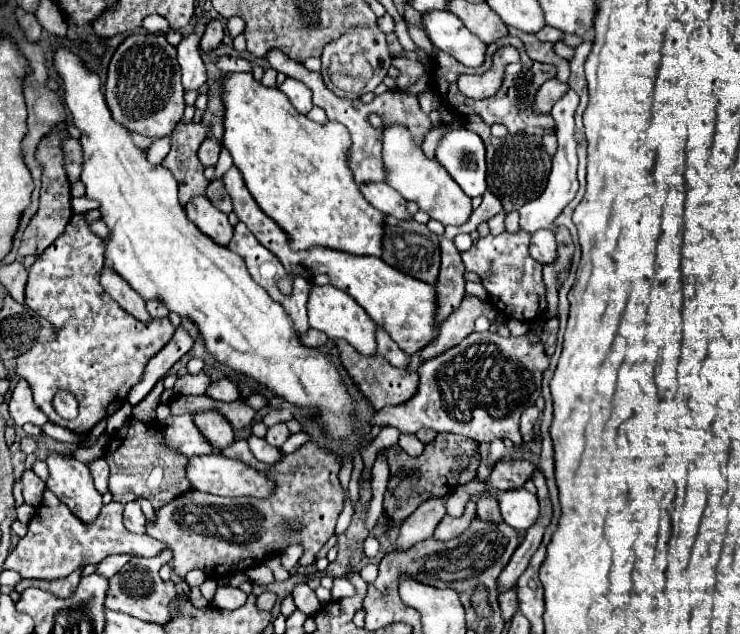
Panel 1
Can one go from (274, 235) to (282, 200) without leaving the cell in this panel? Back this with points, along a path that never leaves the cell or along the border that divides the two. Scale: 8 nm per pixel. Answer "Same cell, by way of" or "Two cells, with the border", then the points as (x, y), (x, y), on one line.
Two cells, with the border (255, 199), (257, 205), (265, 212), (265, 215), (274, 219), (281, 226), (281, 229), (289, 235), (291, 247), (298, 250)

